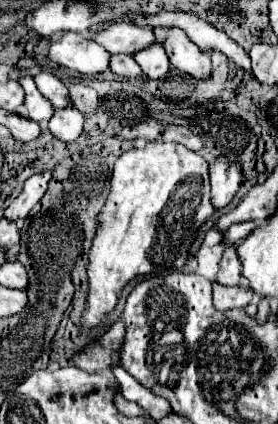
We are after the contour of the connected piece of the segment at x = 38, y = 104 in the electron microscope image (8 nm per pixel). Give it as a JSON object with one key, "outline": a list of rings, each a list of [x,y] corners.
{"outline":[[[22,76],[18,82],[26,90],[24,106],[28,110],[28,118],[34,122],[48,122],[54,114],[54,108],[50,106],[50,102],[46,102],[46,98],[42,98],[42,94],[38,94],[38,88],[36,88],[32,76]]]}

